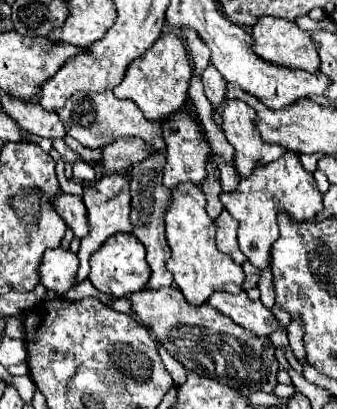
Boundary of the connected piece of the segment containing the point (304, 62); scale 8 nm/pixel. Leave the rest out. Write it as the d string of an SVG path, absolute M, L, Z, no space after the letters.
M263 16L257 18L257 22L251 26L251 36L253 36L253 48L259 58L265 62L277 64L277 66L287 66L287 68L299 68L307 72L317 72L319 70L319 56L317 56L317 46L311 42L309 34L301 30L295 22L275 18L275 16Z

